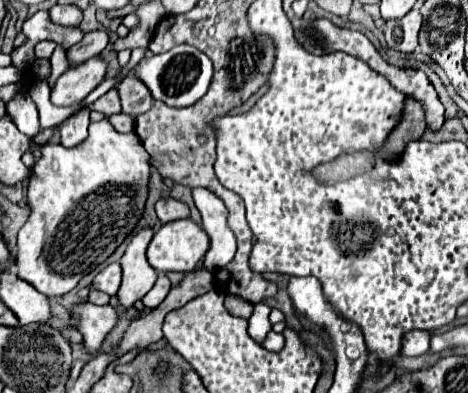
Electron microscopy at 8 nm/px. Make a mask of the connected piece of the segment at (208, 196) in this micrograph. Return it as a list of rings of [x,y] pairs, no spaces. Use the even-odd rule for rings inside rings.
[[[204,187],[194,189],[192,197],[202,215],[204,231],[210,239],[204,265],[210,272],[216,271],[225,267],[234,258],[237,250],[237,244],[232,244],[230,240],[229,227],[227,228],[226,224],[226,207],[220,197],[216,197],[210,189]]]

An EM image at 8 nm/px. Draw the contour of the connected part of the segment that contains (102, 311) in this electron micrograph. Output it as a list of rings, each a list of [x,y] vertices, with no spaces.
[[[90,301],[74,303],[72,317],[78,319],[76,331],[82,333],[84,351],[94,357],[108,331],[118,323],[118,315],[112,305],[94,305]]]

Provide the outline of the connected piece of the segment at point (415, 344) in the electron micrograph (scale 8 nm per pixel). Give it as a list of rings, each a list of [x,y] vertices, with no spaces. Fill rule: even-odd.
[[[414,329],[410,333],[406,333],[404,341],[402,341],[402,355],[414,357],[414,355],[422,355],[430,349],[430,333],[422,331],[422,329]]]

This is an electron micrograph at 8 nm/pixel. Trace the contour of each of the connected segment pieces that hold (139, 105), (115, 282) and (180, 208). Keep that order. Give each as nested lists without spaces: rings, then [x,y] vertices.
[[[134,69],[118,83],[118,93],[122,99],[122,111],[132,117],[148,111],[154,101],[146,85],[136,77]]]
[[[110,263],[104,271],[100,271],[96,277],[94,277],[94,287],[98,291],[104,291],[108,295],[116,295],[118,287],[120,287],[120,275],[122,275],[122,269],[120,269],[120,263]]]
[[[164,197],[156,203],[156,213],[158,213],[158,219],[162,223],[168,223],[168,221],[176,221],[176,219],[186,219],[190,217],[190,209],[186,203],[182,201],[176,201],[172,197]]]

